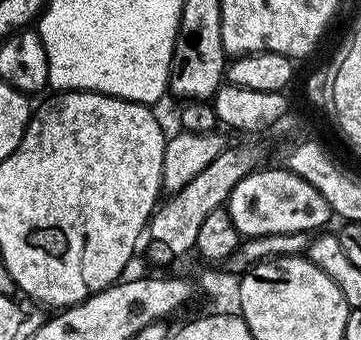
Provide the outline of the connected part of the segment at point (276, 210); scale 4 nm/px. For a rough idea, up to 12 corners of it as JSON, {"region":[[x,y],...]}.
{"region":[[257,168],[226,209],[245,239],[316,232],[326,200],[288,170]]}

